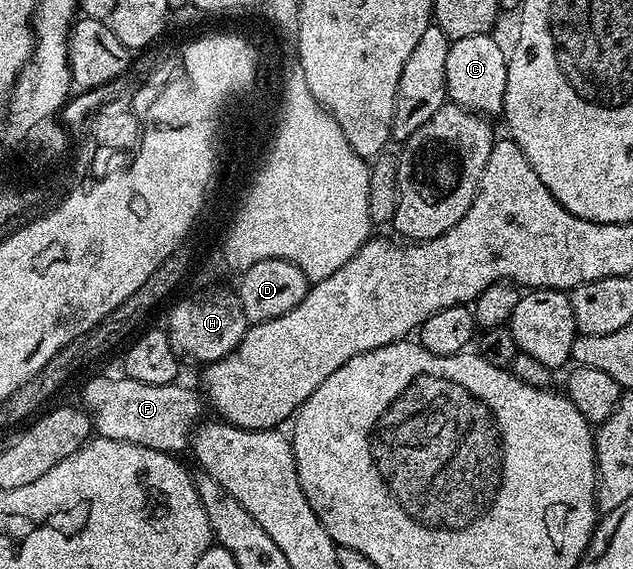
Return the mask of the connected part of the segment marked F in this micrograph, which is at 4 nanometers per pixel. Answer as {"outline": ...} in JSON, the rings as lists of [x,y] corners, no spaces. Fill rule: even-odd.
{"outline":[[[118,374],[118,376],[93,376],[86,382],[81,396],[85,399],[83,407],[89,413],[98,437],[147,446],[156,452],[181,454],[184,448],[186,451],[190,447],[194,427],[202,419],[202,397],[200,395],[197,397],[191,389],[180,388],[179,385],[180,383],[177,382],[172,384],[148,384],[147,382],[131,380],[124,374]]]}

